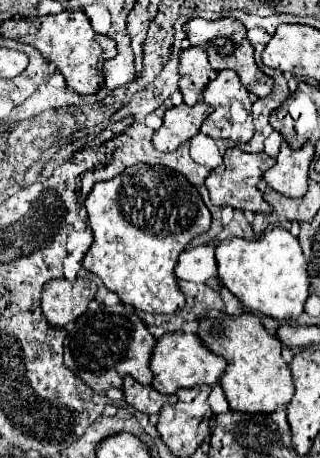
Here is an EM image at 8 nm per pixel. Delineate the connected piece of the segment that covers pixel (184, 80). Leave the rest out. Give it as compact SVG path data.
M189 47L181 53L179 59L179 87L187 105L195 105L207 87L209 81L217 77L215 69L211 69L207 53L199 47Z

